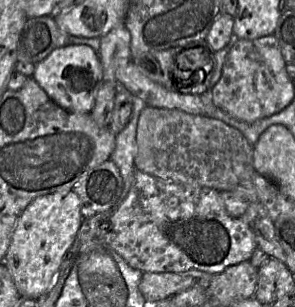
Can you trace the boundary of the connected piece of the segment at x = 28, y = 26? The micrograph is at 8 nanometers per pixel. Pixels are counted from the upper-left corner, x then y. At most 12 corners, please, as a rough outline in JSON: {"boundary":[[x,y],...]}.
{"boundary":[[53,16],[25,22],[17,61],[35,65],[68,45]]}

